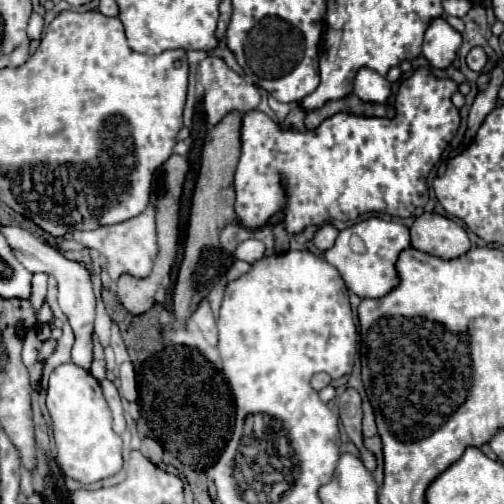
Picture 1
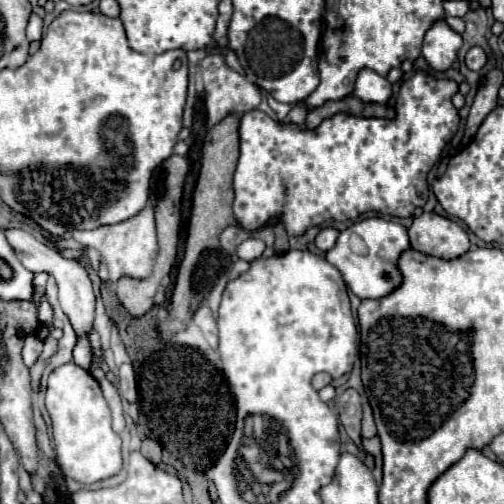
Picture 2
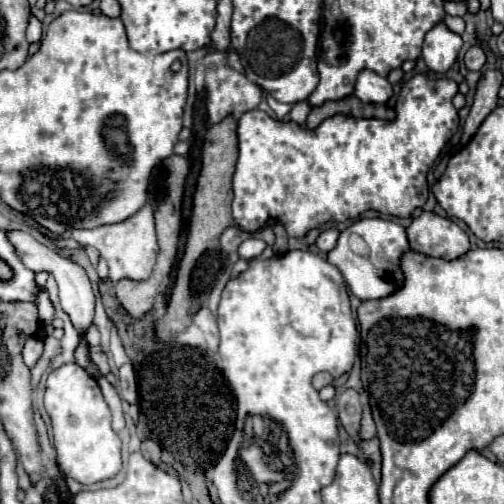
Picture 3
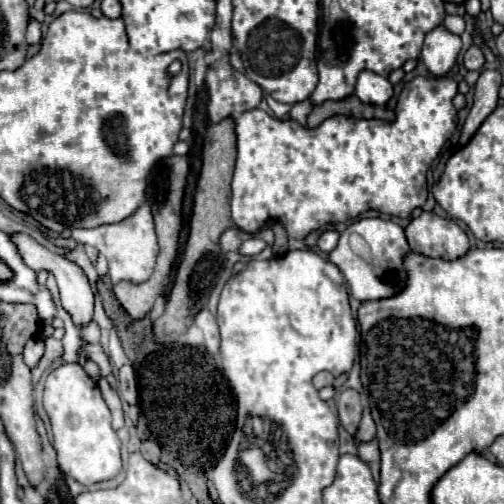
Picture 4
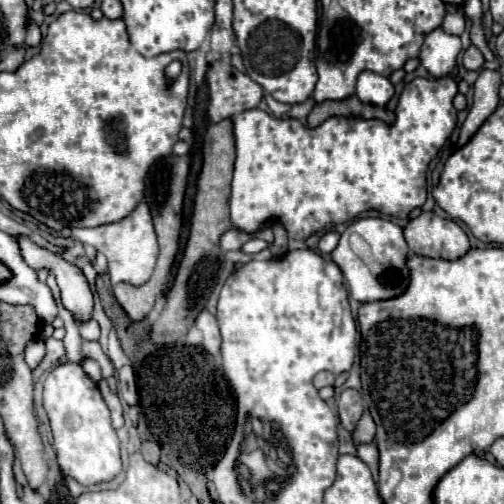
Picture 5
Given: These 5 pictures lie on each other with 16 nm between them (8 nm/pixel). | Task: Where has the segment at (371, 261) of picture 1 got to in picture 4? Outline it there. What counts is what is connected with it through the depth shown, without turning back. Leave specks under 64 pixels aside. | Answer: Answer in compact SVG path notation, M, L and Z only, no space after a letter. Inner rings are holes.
M362 218L362 220L356 220L354 224L350 224L342 232L338 246L330 252L330 262L334 262L342 270L349 294L360 302L368 302L368 300L392 298L404 290L404 286L406 286L404 256L408 252L410 250L408 250L408 242L404 240L404 230L398 224L394 224L390 220L382 220L382 218ZM352 232L360 234L368 242L370 252L372 252L372 262L366 262L364 258L356 256L350 250L348 236Z

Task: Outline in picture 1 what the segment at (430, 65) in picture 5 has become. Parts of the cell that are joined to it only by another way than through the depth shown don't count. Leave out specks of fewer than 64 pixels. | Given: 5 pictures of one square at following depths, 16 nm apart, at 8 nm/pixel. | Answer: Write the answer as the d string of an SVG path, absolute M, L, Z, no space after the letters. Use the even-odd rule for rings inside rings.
M436 18L426 30L422 54L432 68L446 70L454 62L460 44L462 36L444 18Z

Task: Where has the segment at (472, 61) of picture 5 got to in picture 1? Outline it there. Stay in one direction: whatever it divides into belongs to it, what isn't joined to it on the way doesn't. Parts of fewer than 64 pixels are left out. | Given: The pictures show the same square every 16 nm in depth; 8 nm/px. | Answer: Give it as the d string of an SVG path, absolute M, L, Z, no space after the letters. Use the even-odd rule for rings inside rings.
M472 48L472 50L468 52L468 56L466 56L466 64L468 64L468 68L470 68L470 70L478 70L478 72L484 70L486 60L488 60L488 56L484 54L482 48Z

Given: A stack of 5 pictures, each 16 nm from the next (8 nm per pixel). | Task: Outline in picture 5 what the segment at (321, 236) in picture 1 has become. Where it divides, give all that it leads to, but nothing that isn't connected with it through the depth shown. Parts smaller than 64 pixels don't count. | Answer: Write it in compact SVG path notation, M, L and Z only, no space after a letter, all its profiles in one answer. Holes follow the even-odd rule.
M326 232L322 238L320 238L320 244L318 244L318 250L326 256L332 254L332 250L338 246L338 240L340 240L340 234L338 232Z

